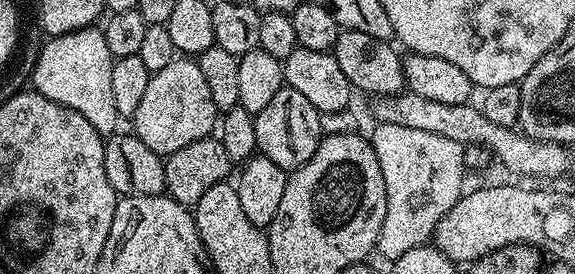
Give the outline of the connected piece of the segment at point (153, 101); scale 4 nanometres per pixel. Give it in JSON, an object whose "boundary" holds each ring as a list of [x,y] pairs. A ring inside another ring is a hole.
{"boundary":[[[174,59],[163,67],[163,71],[152,74],[139,107],[135,107],[131,125],[134,137],[162,155],[210,136],[218,128],[219,110],[215,107],[215,99],[211,99],[211,87],[207,87],[207,79],[203,79],[203,71],[199,71],[196,60]]]}

